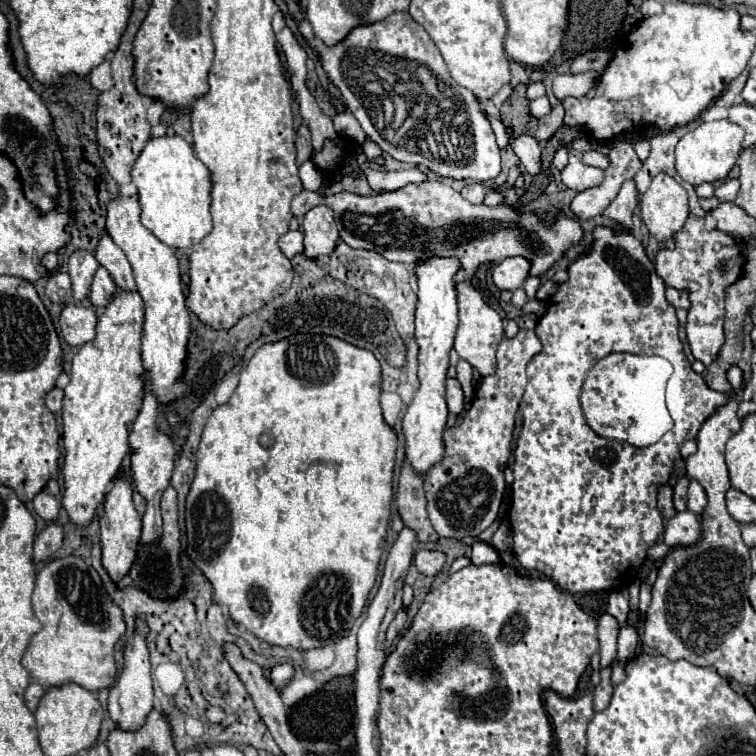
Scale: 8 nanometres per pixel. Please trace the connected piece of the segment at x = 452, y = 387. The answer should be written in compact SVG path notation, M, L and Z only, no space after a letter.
M446 379L446 401L450 413L460 413L464 409L464 391L458 383L458 379Z

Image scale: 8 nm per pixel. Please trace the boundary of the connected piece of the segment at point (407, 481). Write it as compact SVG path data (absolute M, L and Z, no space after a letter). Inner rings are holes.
M404 463L402 473L400 473L400 483L398 483L398 513L404 521L404 527L412 529L416 533L418 543L426 541L436 541L438 533L434 531L428 513L426 513L426 497L424 497L424 481L414 469Z

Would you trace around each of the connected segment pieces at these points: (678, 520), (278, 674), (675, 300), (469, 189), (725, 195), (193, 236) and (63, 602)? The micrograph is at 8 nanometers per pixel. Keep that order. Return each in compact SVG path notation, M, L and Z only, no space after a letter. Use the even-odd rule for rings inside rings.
M682 511L668 519L664 531L664 543L668 547L694 545L698 539L700 539L700 521L692 511Z
M288 661L278 663L268 671L268 679L276 689L284 689L292 677L294 677L294 665Z
M666 287L666 299L670 305L674 305L676 309L682 307L682 309L688 309L690 307L690 299L688 299L688 291L680 291L680 289L674 289L674 287Z
M468 183L468 185L462 187L460 193L462 193L462 197L464 197L466 201L470 201L470 203L480 203L488 191L492 191L492 189L486 187L486 185L480 185L480 183Z
M728 177L728 179L724 179L724 183L716 185L716 197L718 197L720 203L734 201L736 195L738 195L738 189L740 189L740 181Z
M164 135L150 139L138 155L130 175L132 183L138 187L142 225L162 243L176 249L190 249L212 231L210 173L182 137Z
M64 557L54 559L48 563L36 577L36 587L32 595L34 615L42 623L42 631L36 633L22 657L22 665L28 669L28 673L44 687L62 687L68 683L76 683L92 693L100 689L108 689L118 675L116 659L114 659L114 645L118 639L126 633L126 623L122 617L122 609L108 597L104 583L94 567L90 567L80 557Z

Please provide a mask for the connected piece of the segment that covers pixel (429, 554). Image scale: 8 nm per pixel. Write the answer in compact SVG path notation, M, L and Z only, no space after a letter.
M418 551L416 553L416 569L422 573L422 575L436 575L440 573L442 565L446 563L446 553L444 551Z

